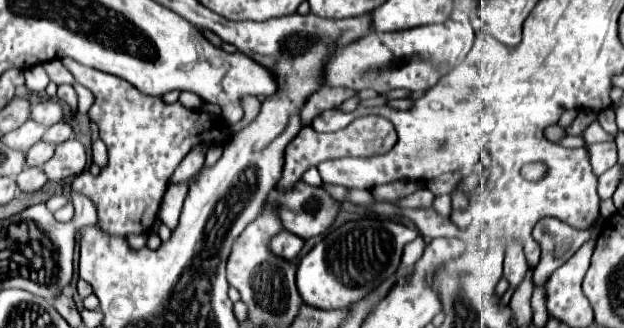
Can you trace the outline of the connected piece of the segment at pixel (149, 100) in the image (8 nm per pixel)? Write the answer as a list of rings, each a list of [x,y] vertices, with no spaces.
[[[63,61],[63,65],[77,83],[95,95],[89,119],[97,123],[99,137],[109,151],[109,163],[101,169],[101,175],[93,177],[91,173],[81,173],[73,179],[71,189],[93,199],[99,215],[97,225],[105,233],[129,237],[151,231],[175,167],[199,143],[225,145],[231,139],[229,123],[221,115],[187,109],[179,101],[165,103],[161,97],[143,95],[121,77],[95,71],[77,61]]]

